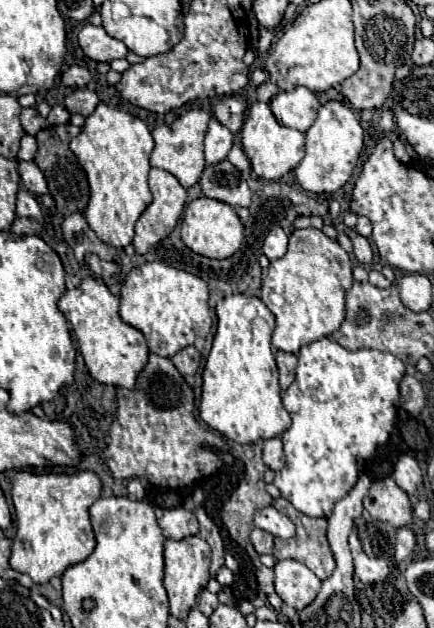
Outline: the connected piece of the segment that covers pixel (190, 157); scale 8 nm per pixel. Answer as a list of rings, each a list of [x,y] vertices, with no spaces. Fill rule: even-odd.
[[[191,109],[187,113],[183,113],[181,117],[177,117],[173,121],[173,125],[163,124],[155,128],[151,133],[155,143],[155,149],[150,155],[151,167],[159,167],[169,171],[171,175],[175,175],[179,179],[179,183],[183,187],[191,187],[199,181],[203,169],[205,169],[205,157],[203,157],[203,137],[207,131],[207,123],[209,123],[211,115],[201,111],[201,109]]]

